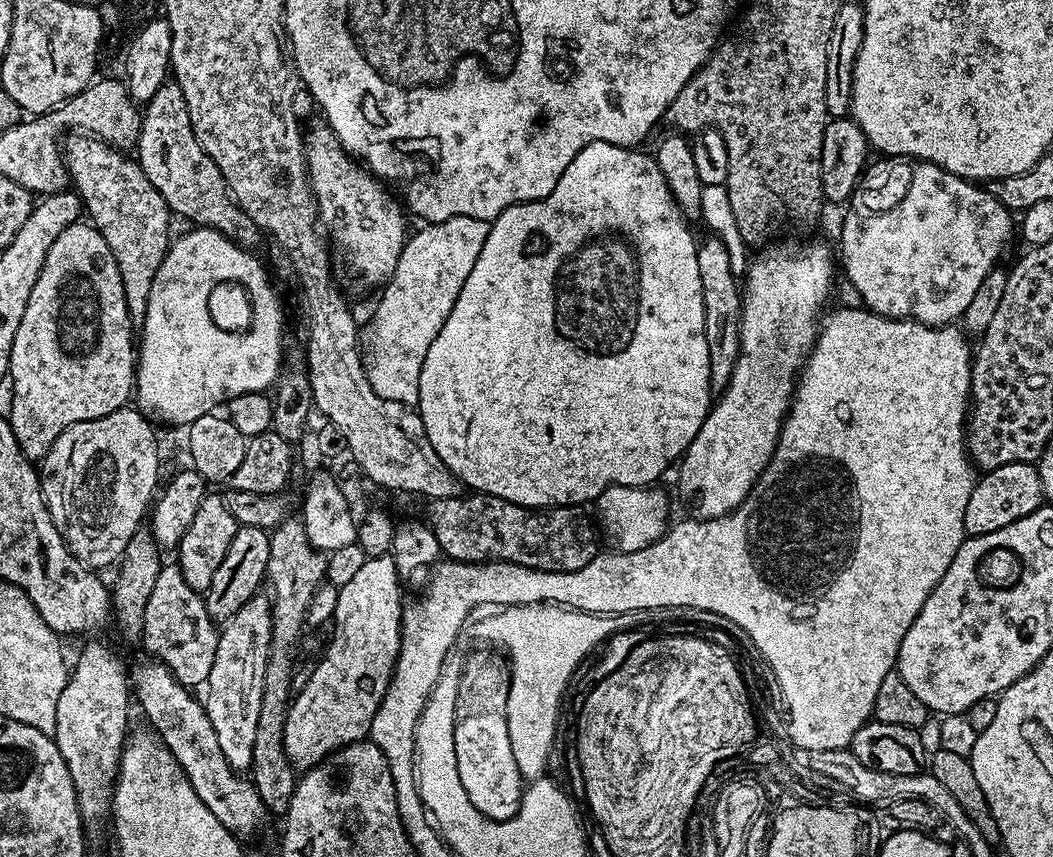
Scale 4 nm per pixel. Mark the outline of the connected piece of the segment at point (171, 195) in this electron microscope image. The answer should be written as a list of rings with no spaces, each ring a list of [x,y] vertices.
[[[165,82],[143,105],[134,156],[150,186],[162,194],[169,213],[177,217],[185,216],[186,219],[193,220],[193,225],[214,228],[241,246],[253,246],[262,240],[262,233],[256,223],[233,200],[222,172],[218,166],[214,166],[210,154],[202,150],[190,126],[190,110],[186,110],[186,98],[175,82]]]

